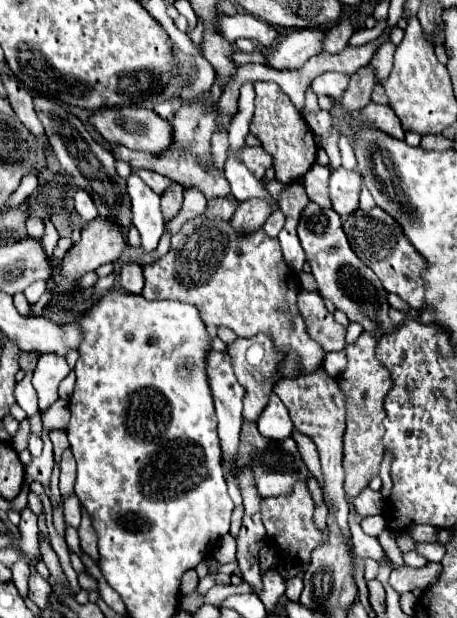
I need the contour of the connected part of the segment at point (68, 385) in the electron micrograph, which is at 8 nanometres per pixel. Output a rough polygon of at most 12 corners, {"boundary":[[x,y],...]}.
{"boundary":[[73,370],[59,384],[60,398],[69,400],[76,376]]}

